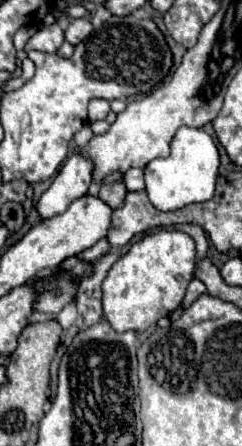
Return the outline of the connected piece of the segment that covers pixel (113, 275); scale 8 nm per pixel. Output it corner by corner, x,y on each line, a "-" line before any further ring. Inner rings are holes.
159,230
155,234
145,236
143,240
135,242
125,256
121,256
109,270
107,278
103,280
103,320
107,320
117,332
145,332
149,330
159,318
169,316
173,310
179,308
185,290
195,272
195,242
189,234
177,230

